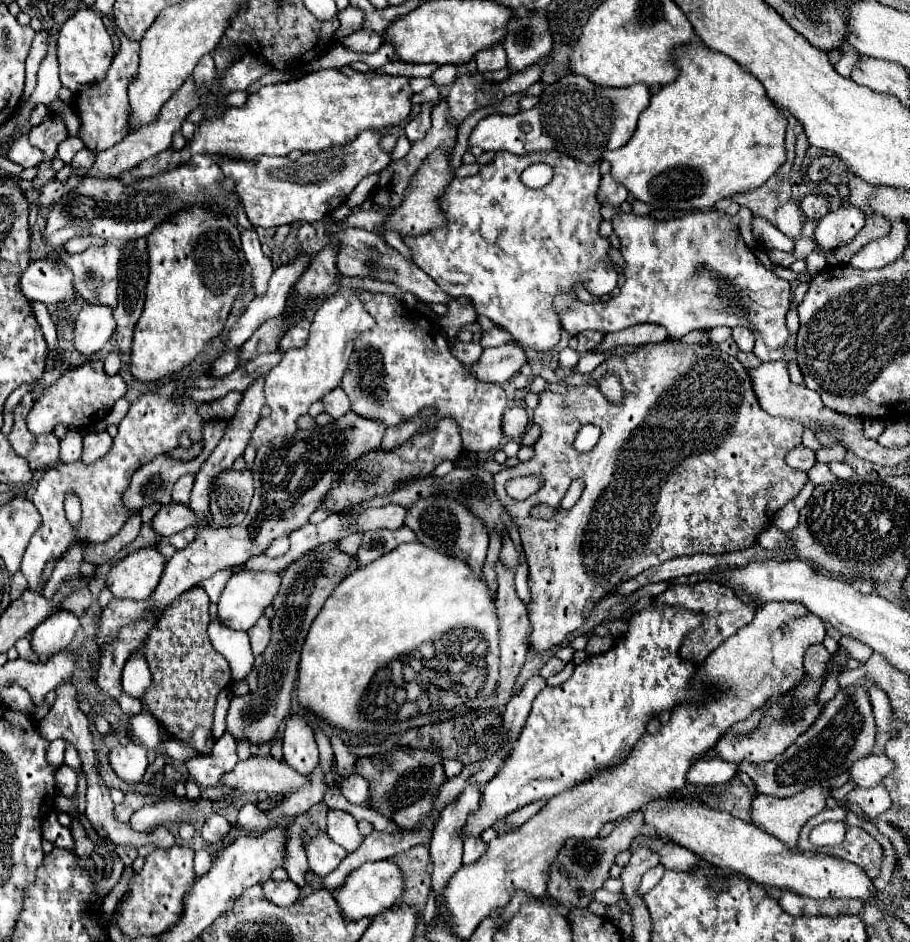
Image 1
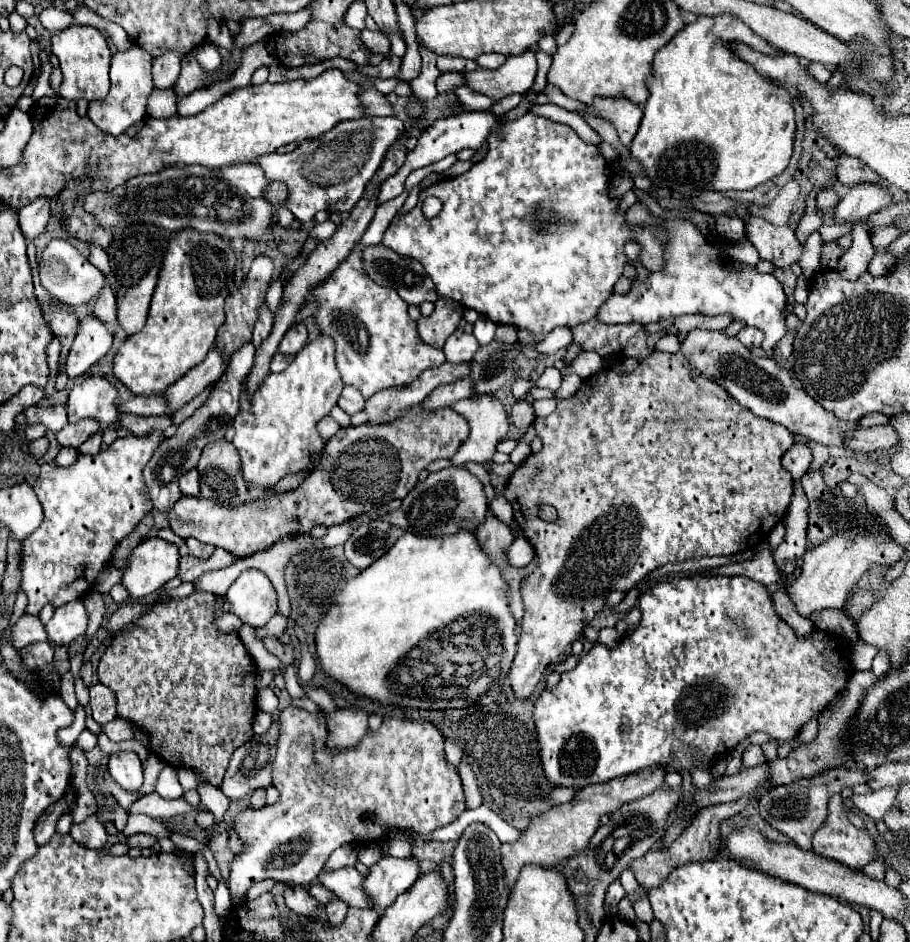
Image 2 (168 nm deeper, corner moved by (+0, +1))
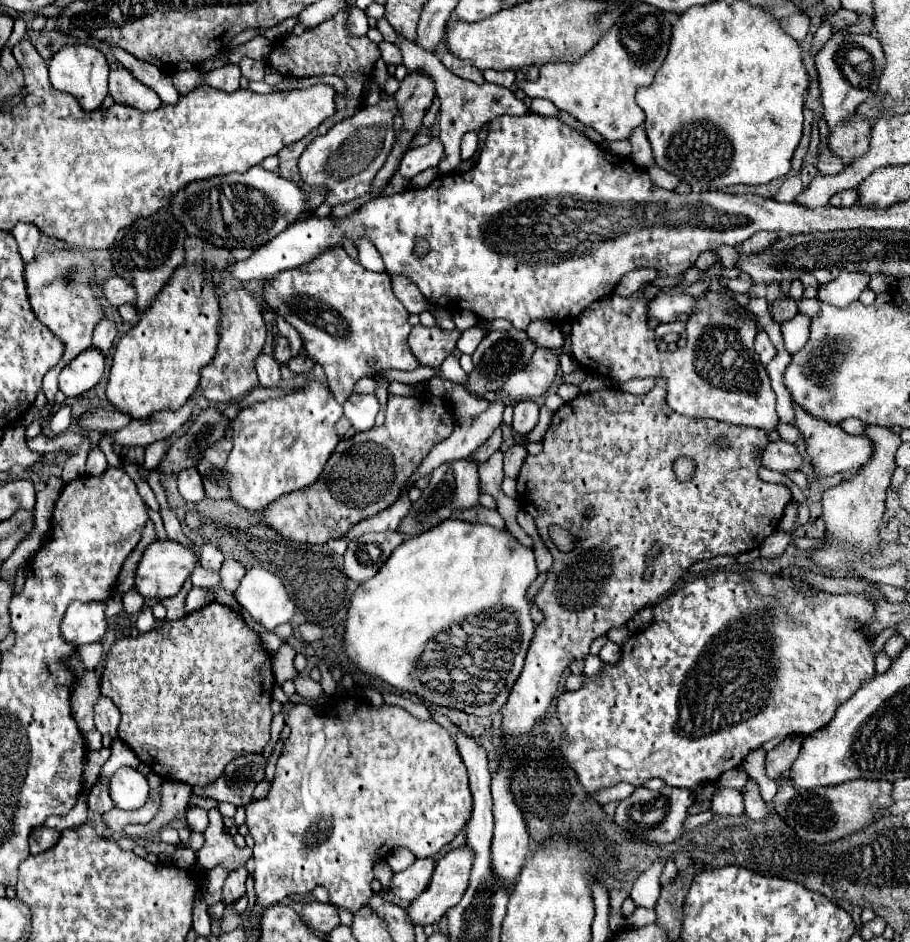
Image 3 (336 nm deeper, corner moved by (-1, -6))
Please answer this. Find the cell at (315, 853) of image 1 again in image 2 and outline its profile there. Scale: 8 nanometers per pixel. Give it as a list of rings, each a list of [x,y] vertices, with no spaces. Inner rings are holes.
[[[344,866],[338,870],[324,868],[318,874],[318,880],[338,898],[348,902],[348,906],[370,908],[370,904],[366,904],[366,894],[362,892],[362,874],[354,866]]]

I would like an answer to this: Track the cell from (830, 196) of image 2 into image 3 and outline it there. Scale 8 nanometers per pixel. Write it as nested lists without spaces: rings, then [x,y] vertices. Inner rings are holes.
[[[849,189],[849,191],[839,191],[831,197],[831,205],[833,207],[853,207],[859,199],[857,189]]]

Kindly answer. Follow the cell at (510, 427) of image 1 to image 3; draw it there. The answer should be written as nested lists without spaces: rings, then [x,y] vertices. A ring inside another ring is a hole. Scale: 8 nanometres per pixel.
[[[519,401],[513,405],[513,429],[517,433],[531,433],[539,421],[539,405],[535,401]]]

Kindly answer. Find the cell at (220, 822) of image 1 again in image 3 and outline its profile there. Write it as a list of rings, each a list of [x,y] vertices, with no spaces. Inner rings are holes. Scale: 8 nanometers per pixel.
[[[189,807],[185,813],[185,823],[189,825],[191,831],[195,833],[203,833],[207,829],[207,811],[201,807]]]

